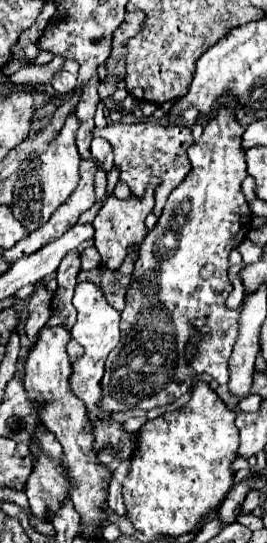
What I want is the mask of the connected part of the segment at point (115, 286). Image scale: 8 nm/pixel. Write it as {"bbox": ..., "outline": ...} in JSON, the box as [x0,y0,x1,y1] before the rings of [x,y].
{"bbox":[77,247,137,311],"outline":[[[129,247],[123,265],[117,271],[111,271],[111,269],[99,265],[97,269],[91,269],[91,271],[79,271],[77,283],[93,281],[95,285],[101,287],[107,303],[117,311],[123,311],[125,291],[127,291],[129,281],[131,281],[131,271],[133,271],[135,259],[137,259],[137,247]]]}

